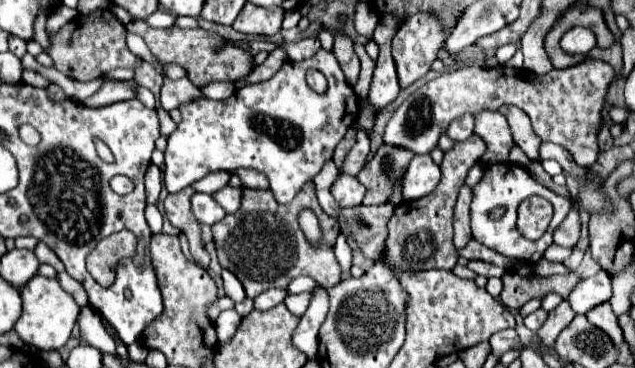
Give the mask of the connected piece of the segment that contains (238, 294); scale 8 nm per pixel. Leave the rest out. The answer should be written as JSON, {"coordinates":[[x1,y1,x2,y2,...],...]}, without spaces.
{"coordinates":[[224,269,222,271,222,279,224,279,224,291,226,291,226,295,234,303,242,303,246,299,246,291,242,289,242,283,236,279,236,275,230,273,228,269]]}

